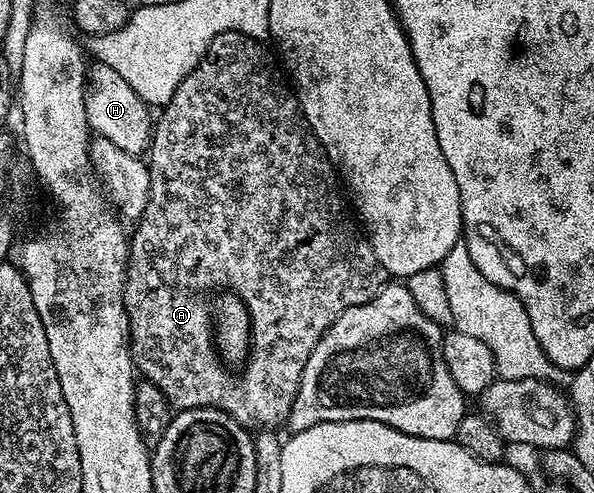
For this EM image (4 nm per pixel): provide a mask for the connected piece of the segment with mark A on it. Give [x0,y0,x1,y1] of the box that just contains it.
[124,32,390,430]

